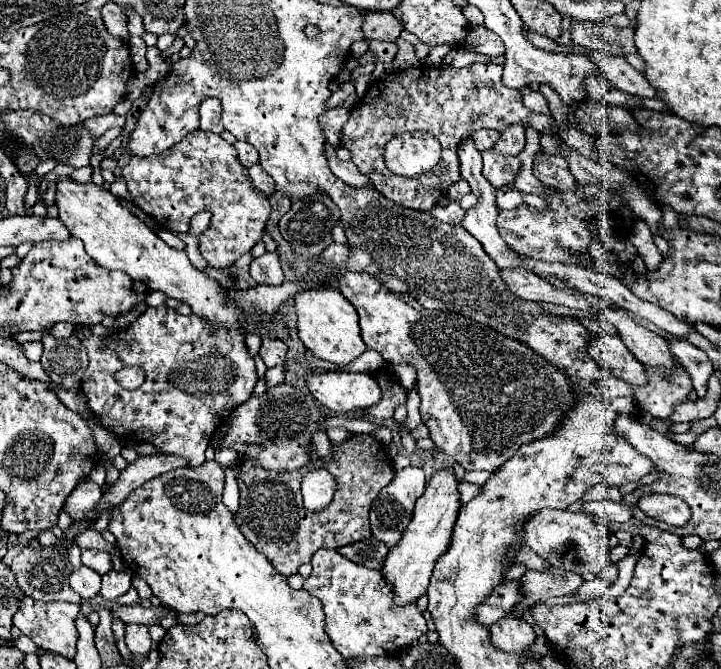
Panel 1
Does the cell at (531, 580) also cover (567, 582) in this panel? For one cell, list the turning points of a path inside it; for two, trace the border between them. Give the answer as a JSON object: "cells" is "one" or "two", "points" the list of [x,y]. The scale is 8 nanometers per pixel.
{"cells":"one","points":[[549,583]]}

